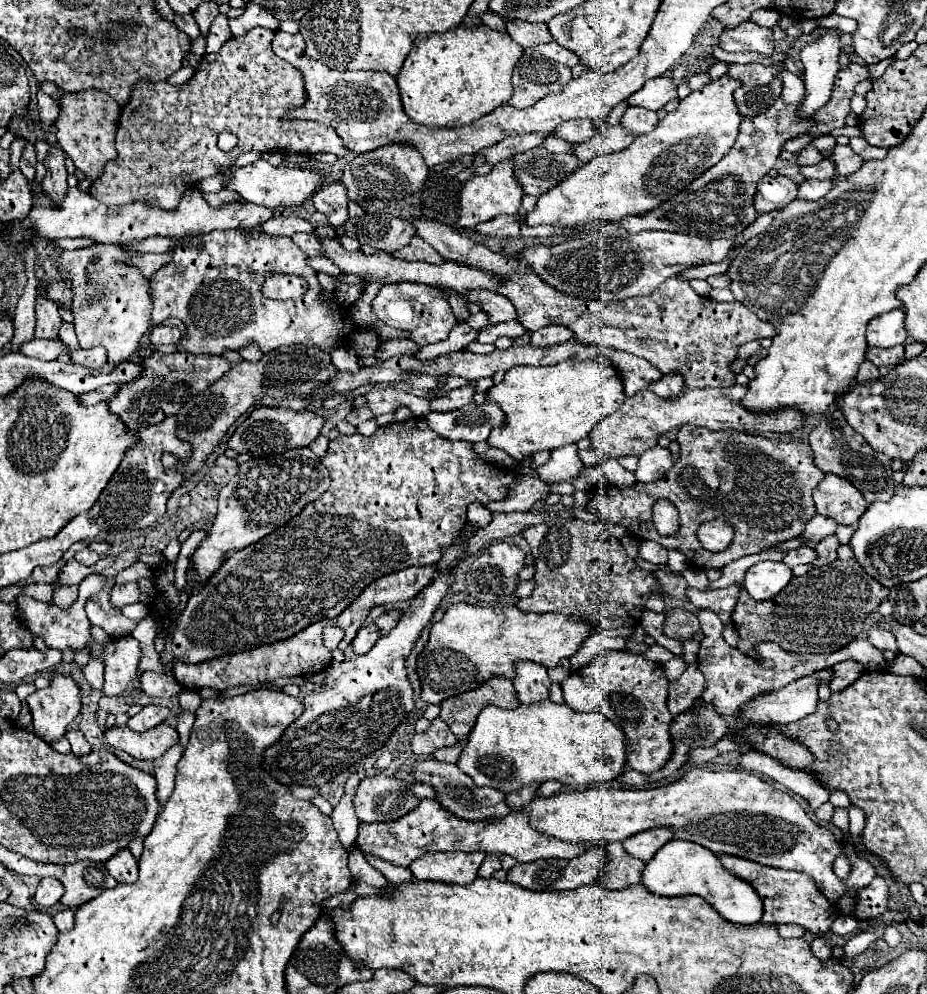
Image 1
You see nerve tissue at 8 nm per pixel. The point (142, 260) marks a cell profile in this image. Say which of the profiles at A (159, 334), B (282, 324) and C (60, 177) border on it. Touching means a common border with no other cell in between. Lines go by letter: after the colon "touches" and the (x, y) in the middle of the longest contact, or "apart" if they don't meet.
A: apart
B: touches (162, 266)
C: apart

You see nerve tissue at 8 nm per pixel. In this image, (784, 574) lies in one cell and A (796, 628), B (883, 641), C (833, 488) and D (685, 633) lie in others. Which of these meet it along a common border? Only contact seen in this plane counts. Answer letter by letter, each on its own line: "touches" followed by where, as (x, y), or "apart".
A: touches (766, 599)
B: apart
C: apart
D: apart

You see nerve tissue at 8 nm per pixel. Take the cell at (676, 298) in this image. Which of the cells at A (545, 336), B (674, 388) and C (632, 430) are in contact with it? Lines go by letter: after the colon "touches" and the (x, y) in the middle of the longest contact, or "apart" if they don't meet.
A: touches (557, 324)
B: touches (679, 374)
C: touches (709, 386)

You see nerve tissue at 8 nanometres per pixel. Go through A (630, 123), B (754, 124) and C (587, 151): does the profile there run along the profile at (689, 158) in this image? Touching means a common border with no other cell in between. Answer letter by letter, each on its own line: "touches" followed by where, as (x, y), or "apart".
A: touches (650, 131)
B: touches (690, 182)
C: touches (610, 153)

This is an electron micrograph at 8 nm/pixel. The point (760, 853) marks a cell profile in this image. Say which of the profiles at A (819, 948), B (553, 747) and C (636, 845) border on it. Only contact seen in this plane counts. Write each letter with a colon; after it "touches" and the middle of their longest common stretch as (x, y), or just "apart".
A: apart
B: touches (589, 786)
C: touches (651, 829)

